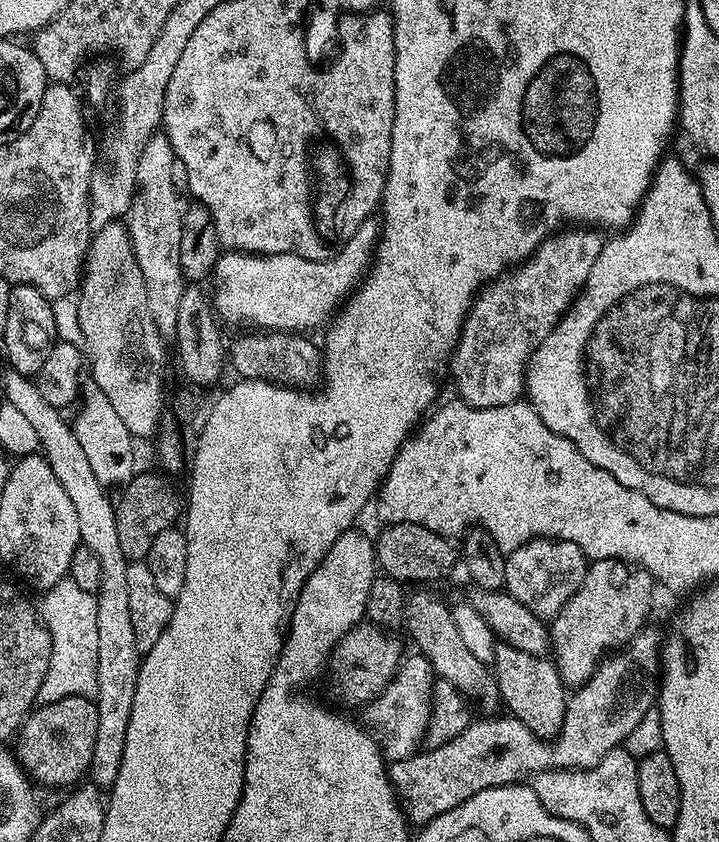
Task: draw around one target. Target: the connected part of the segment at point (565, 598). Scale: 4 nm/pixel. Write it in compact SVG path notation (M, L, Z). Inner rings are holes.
M547 538L526 542L518 546L518 550L507 553L506 557L504 588L514 598L518 598L526 610L545 622L551 621L562 610L562 606L574 598L578 586L582 586L582 578L586 578L590 563L584 551L574 542Z

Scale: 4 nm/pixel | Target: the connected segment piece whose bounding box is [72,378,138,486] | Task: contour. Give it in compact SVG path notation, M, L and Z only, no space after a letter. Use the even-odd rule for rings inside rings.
M91 378L85 379L80 386L80 405L82 410L73 419L73 432L78 438L78 444L85 451L90 467L98 480L106 486L124 486L136 475L136 460L134 458L134 438L123 425L106 394L99 389L98 384Z

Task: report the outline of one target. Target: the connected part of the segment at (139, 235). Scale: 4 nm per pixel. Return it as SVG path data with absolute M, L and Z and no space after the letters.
M163 134L152 136L138 157L136 191L126 215L126 227L132 239L134 258L138 262L138 270L142 270L142 282L146 282L146 306L150 310L150 316L154 318L156 329L165 338L176 335L178 306L182 303L182 294L186 287L180 261L186 196L182 188L180 193L180 188L176 185L177 164L168 139Z

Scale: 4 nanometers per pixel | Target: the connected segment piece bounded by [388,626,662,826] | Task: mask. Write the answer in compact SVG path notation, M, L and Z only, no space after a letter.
M652 627L641 628L638 635L623 648L601 660L595 674L573 691L576 693L568 696L564 725L555 740L539 740L511 714L503 714L497 720L473 719L468 728L458 734L458 738L450 738L450 742L437 748L417 751L415 756L405 760L391 761L388 776L392 780L392 789L402 803L405 817L413 825L423 826L438 814L452 810L487 788L502 788L505 784L523 781L538 772L597 768L610 750L623 745L627 735L657 703L658 685L662 680L662 632L660 636L659 630Z

